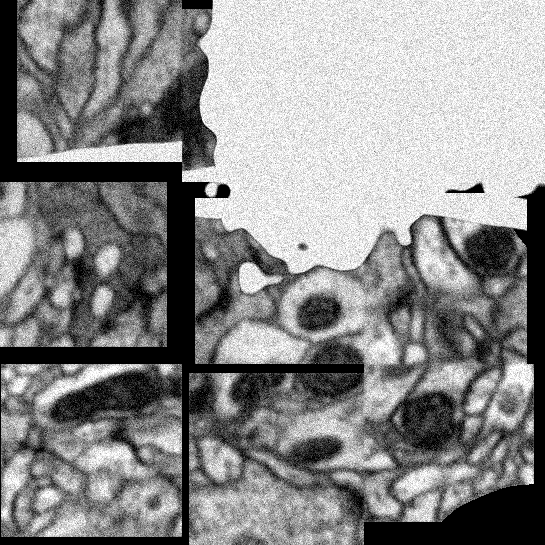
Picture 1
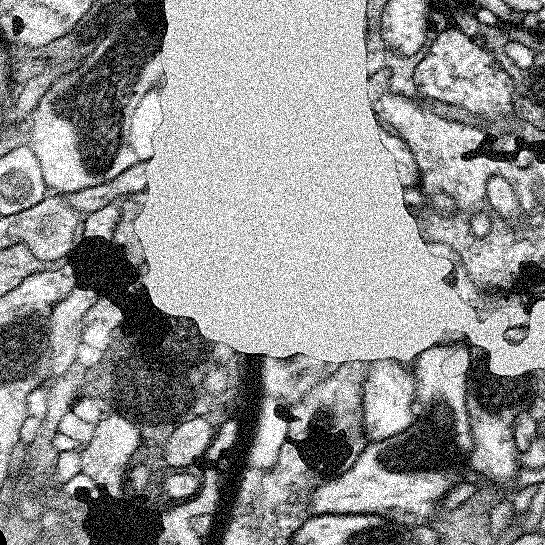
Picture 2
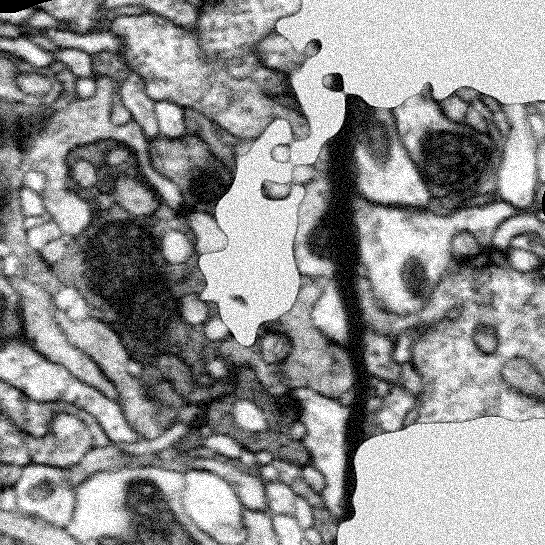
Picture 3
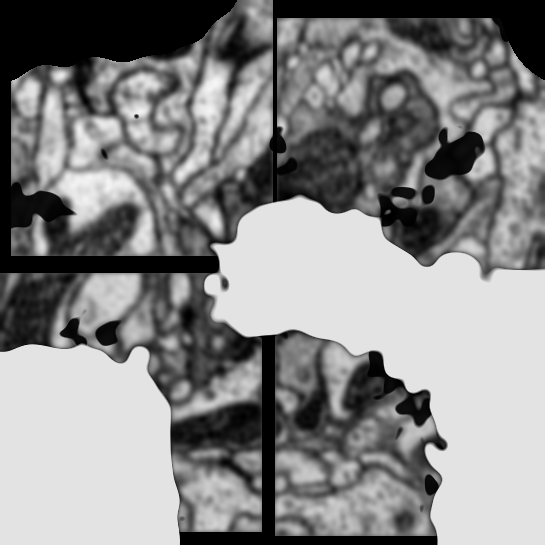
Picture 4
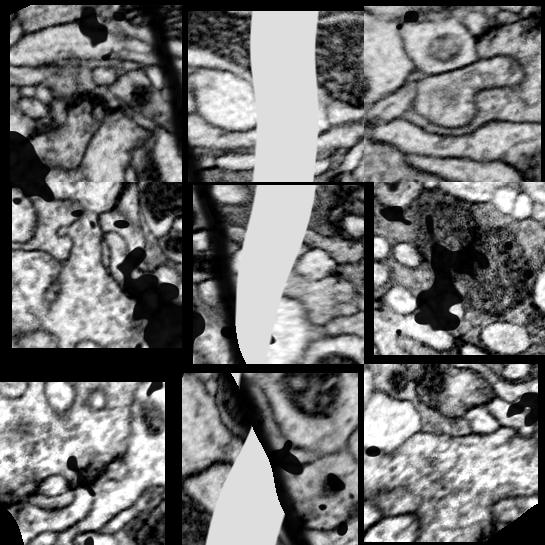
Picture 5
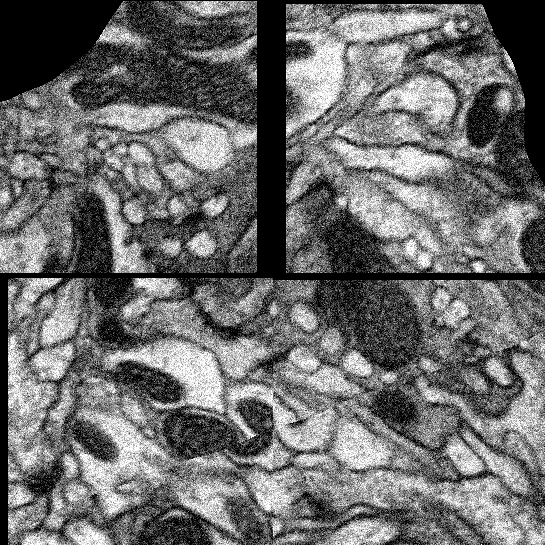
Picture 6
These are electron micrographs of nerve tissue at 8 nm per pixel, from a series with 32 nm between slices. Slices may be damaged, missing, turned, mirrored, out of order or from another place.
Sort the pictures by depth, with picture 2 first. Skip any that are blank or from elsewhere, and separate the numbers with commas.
2, 5, 3, 4, 6, 1

